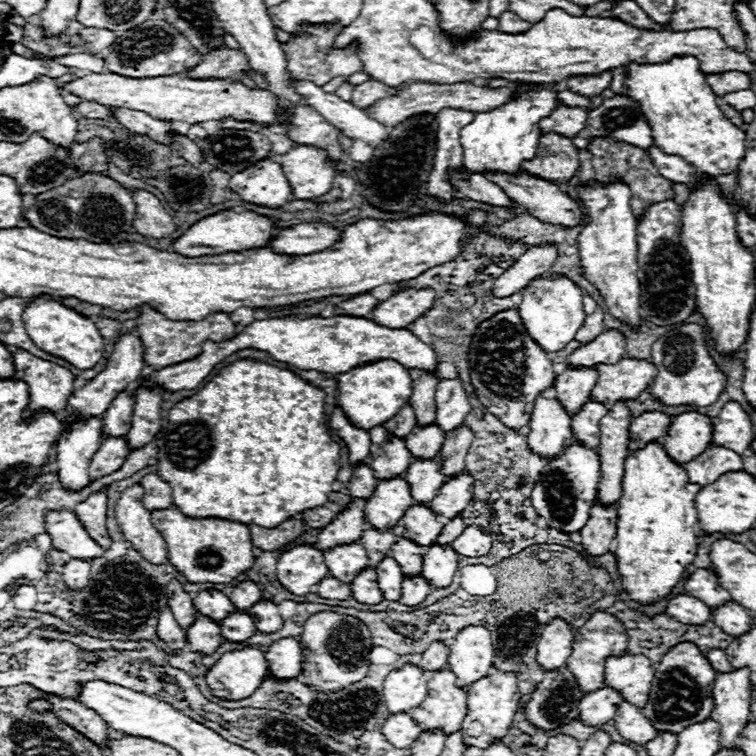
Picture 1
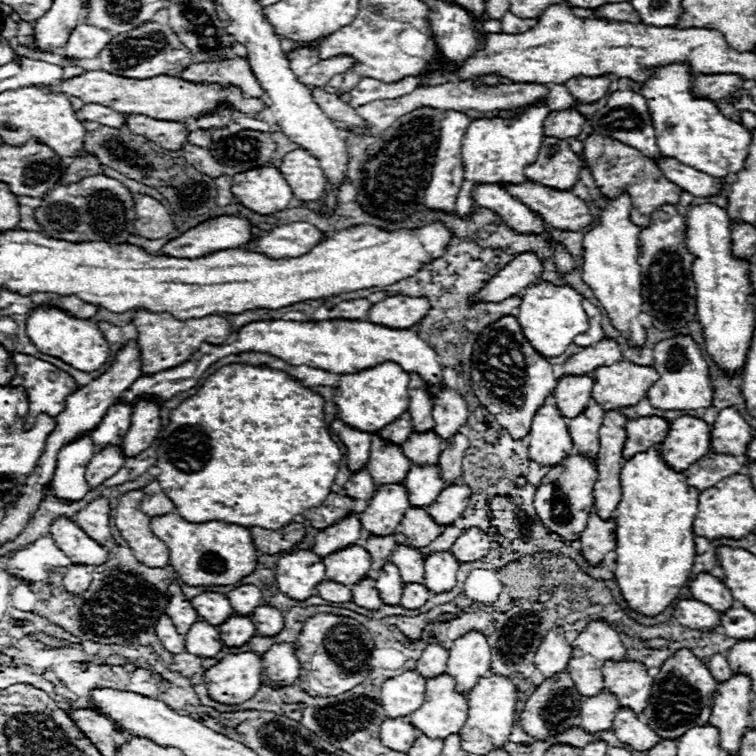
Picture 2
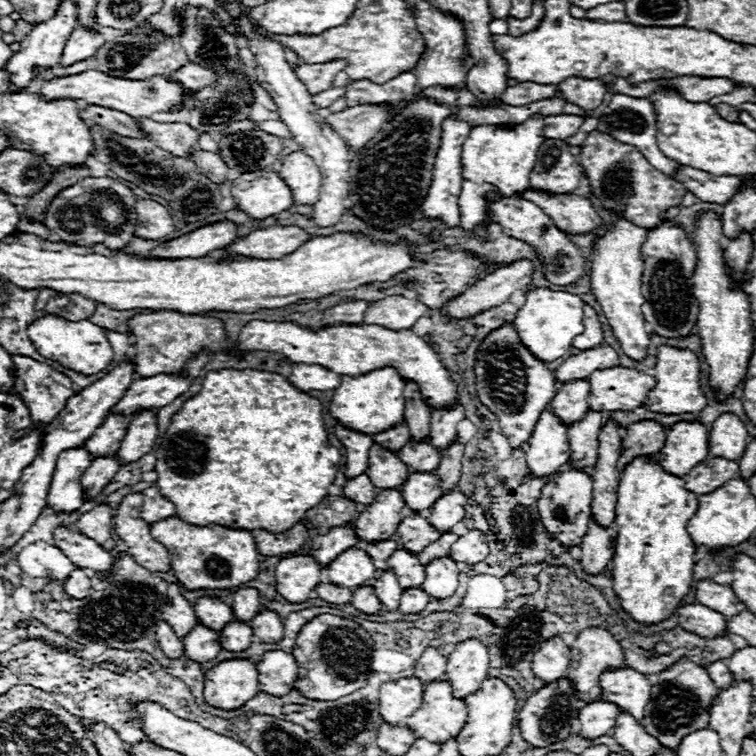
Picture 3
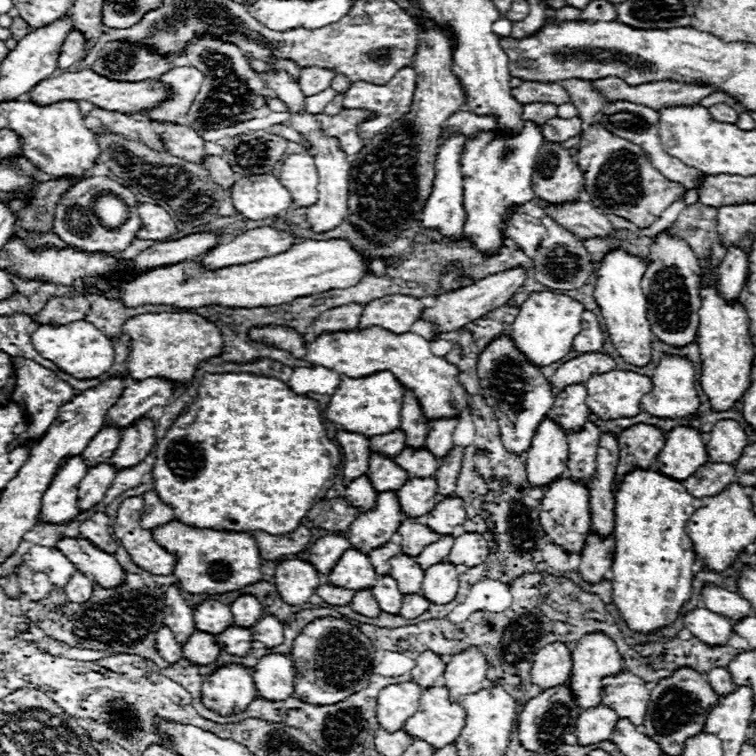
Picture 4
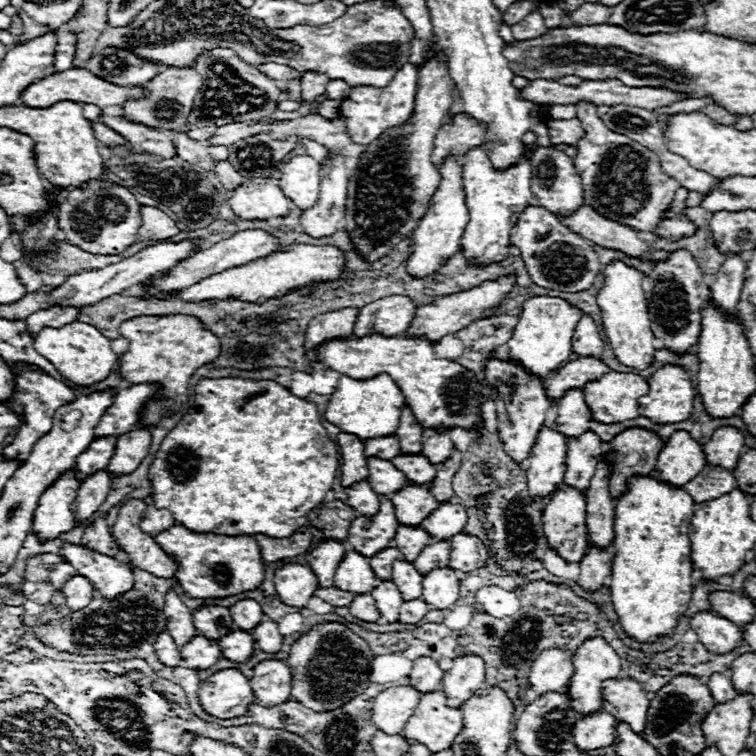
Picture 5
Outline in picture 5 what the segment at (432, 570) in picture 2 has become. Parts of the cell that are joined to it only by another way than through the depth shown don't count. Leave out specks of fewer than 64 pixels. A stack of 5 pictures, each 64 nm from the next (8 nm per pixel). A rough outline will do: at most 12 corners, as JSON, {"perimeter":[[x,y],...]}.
{"perimeter":[[436,568],[422,580],[422,600],[436,610],[460,598],[450,568]]}

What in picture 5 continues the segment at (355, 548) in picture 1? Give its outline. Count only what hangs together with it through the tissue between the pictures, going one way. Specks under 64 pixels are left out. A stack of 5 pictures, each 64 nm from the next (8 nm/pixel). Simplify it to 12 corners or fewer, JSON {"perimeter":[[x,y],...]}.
{"perimeter":[[348,552],[336,568],[334,584],[352,594],[378,586],[368,560]]}

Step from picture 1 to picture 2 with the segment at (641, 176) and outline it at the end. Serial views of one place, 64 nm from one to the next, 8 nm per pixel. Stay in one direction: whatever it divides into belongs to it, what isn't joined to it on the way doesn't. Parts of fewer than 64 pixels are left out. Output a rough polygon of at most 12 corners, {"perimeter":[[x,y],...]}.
{"perimeter":[[590,134],[582,160],[604,198],[628,192],[630,218],[650,226],[654,208],[682,188],[636,148]]}

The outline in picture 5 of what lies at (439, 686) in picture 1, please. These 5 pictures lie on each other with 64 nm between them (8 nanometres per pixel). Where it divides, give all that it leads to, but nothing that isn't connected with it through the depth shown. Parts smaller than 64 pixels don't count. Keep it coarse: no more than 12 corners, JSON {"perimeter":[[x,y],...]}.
{"perimeter":[[428,692],[402,736],[432,754],[462,730],[460,708]]}

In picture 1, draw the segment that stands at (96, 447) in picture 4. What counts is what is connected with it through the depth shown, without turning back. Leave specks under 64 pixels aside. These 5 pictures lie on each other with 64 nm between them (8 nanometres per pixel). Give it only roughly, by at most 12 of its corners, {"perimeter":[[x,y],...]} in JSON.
{"perimeter":[[122,392],[102,416],[102,438],[126,436],[134,396]]}

